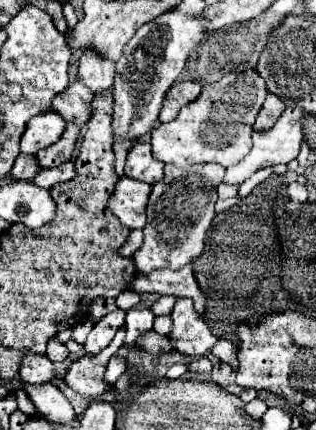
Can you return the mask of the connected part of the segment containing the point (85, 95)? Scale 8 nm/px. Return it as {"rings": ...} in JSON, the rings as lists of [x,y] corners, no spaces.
{"rings":[[[75,78],[61,94],[53,98],[51,108],[59,112],[65,120],[73,120],[83,126],[83,122],[91,116],[91,100],[91,90],[87,90],[87,86],[83,86],[83,82]]]}

